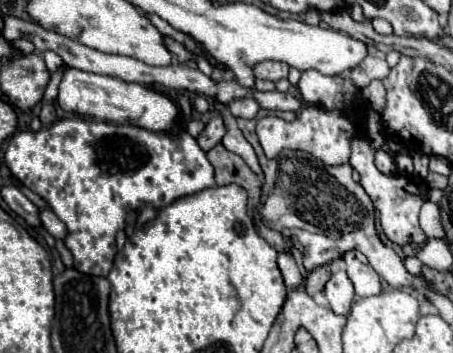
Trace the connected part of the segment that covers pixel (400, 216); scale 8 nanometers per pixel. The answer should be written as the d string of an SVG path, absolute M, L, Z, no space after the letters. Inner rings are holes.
M352 138L352 154L350 154L350 166L360 172L360 186L366 190L366 194L372 198L376 210L378 210L379 221L386 238L398 246L406 244L424 244L426 234L418 226L418 212L420 206L428 200L428 186L422 180L412 180L412 176L404 174L382 174L372 160L374 148L368 146L362 138Z

